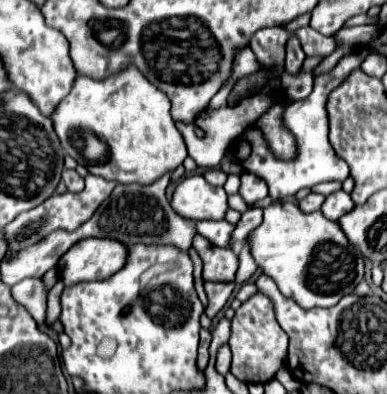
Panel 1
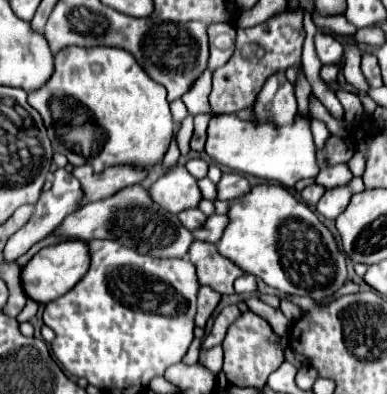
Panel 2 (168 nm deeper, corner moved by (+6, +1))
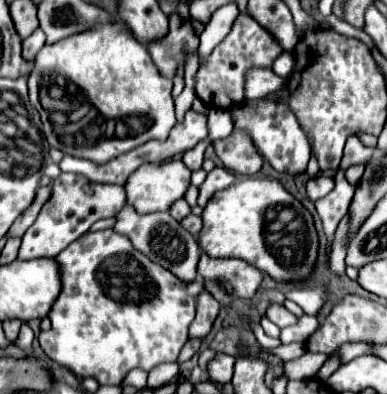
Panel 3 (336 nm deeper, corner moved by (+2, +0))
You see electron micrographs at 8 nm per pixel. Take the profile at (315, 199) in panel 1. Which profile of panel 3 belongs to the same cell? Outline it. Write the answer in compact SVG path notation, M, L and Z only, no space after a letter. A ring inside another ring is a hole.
M321 176L321 178L315 178L315 180L307 182L307 196L313 202L327 196L331 190L333 190L333 178L331 176Z

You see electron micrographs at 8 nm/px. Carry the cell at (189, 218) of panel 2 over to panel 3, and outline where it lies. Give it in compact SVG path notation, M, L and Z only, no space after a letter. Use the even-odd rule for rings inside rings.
M185 200L175 202L175 204L171 206L171 210L169 210L169 214L171 214L173 218L177 218L177 220L183 220L185 216L189 216L189 212L191 212L191 206L189 206Z

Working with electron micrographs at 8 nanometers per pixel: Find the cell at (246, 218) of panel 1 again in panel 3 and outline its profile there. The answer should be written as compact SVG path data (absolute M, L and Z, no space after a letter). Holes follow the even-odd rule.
M189 214L189 218L181 220L181 226L185 226L185 230L189 230L193 236L197 236L201 232L201 228L203 228L203 220L201 220L201 216Z

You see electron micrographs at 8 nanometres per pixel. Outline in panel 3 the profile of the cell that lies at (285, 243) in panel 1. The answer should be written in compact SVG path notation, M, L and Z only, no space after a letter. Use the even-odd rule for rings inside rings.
M241 178L227 190L217 192L203 212L205 230L199 234L199 244L203 252L213 258L241 258L261 270L263 274L271 276L275 282L303 282L307 280L317 264L319 254L319 236L313 224L313 216L309 210L293 198L279 180L273 178Z

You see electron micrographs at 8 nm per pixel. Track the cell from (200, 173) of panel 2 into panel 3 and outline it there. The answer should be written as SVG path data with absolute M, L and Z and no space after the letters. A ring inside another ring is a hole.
M203 140L203 142L199 142L195 148L191 148L191 150L187 150L187 152L183 154L183 162L185 162L185 166L187 166L189 170L201 170L205 148L207 148L207 144L205 144L205 140Z

